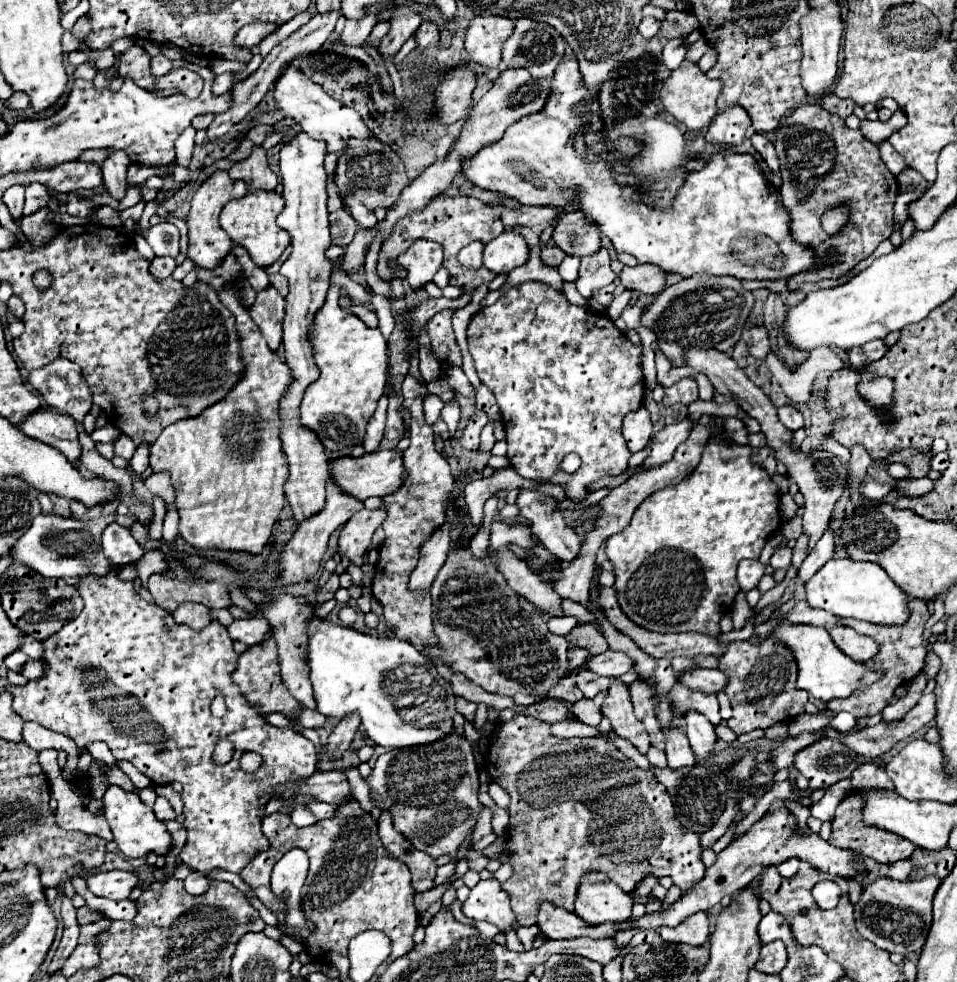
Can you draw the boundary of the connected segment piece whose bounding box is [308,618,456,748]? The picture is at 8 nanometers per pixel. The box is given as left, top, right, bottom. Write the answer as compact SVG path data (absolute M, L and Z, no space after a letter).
M318 618L310 620L308 638L310 680L314 686L316 710L320 714L344 718L358 710L362 718L362 728L366 730L370 740L374 740L374 744L382 748L424 746L452 734L456 704L436 704L434 716L416 716L414 720L408 720L406 716L400 716L400 708L396 708L393 698L384 690L386 674L392 672L392 668L402 668L404 664L428 664L428 658L418 654L418 650L410 642L398 638L366 636L352 628L334 626L332 622Z

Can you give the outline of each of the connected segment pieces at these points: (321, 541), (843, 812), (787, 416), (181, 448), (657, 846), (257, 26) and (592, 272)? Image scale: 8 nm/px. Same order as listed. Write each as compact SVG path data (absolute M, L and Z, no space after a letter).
M332 476L328 478L328 488L326 488L326 506L316 514L316 516L310 516L308 520L304 520L304 524L298 526L294 538L286 544L284 552L282 552L282 560L280 560L280 566L282 566L282 576L280 576L280 588L282 586L288 586L288 584L294 584L302 578L312 578L316 576L318 568L320 568L320 560L326 552L326 546L328 546L328 538L334 530L338 530L342 524L348 522L348 518L352 514L356 514L358 510L364 508L364 502L356 500L354 496L348 496L346 492L342 492L342 488L336 486L336 482L332 480Z
M852 792L848 794L838 810L836 810L836 816L832 820L832 836L830 836L830 844L836 846L836 848L846 848L846 850L856 850L856 852L862 852L864 856L870 856L878 862L898 862L898 860L906 860L912 856L912 852L916 850L916 846L908 840L904 840L902 836L894 836L892 832L884 830L884 828L872 828L872 826L864 826L862 824L862 812L864 808L864 798L858 794L858 792Z
M782 406L782 408L778 408L778 416L780 416L780 422L782 422L788 430L792 430L792 432L796 432L798 428L804 426L802 414L800 414L794 406Z
M226 288L218 292L222 304L234 314L236 330L240 334L240 352L246 366L242 380L232 392L218 404L206 408L198 418L180 420L162 430L158 440L150 446L150 466L154 472L170 472L170 484L176 494L176 508L180 514L180 536L200 550L236 550L248 554L260 554L272 536L272 528L278 522L284 506L284 482L288 480L288 466L280 440L280 412L278 404L290 384L290 370L276 352L264 342L260 328L248 316L248 310L240 304L238 288Z
M516 714L510 722L496 724L488 744L486 766L490 778L510 794L510 826L498 862L508 862L514 870L502 888L512 898L520 926L536 924L536 912L542 902L574 910L580 876L590 870L608 874L624 892L632 892L650 874L656 878L670 876L682 892L688 892L704 878L706 866L700 860L700 836L676 820L666 788L652 774L642 772L632 760L622 756L612 742L604 738L558 738L552 736L550 724Z
M254 22L244 26L238 34L236 34L236 44L242 48L254 48L258 46L268 34L272 34L278 28L278 24L268 24L268 22Z
M602 246L596 254L582 258L580 278L576 280L576 288L584 298L590 298L594 290L600 290L614 282L616 274L612 272L610 264L612 264L612 258L606 246Z

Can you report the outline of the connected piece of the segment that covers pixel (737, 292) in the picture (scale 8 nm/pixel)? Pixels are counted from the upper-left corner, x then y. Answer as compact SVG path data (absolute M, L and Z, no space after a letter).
M696 274L668 286L644 312L642 324L652 328L658 338L680 344L682 348L716 348L726 352L732 348L748 322L754 308L752 290L744 290L738 278L716 278L708 274Z

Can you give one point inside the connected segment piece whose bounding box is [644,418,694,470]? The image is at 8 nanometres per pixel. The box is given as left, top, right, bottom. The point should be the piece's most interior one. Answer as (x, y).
(664, 443)

